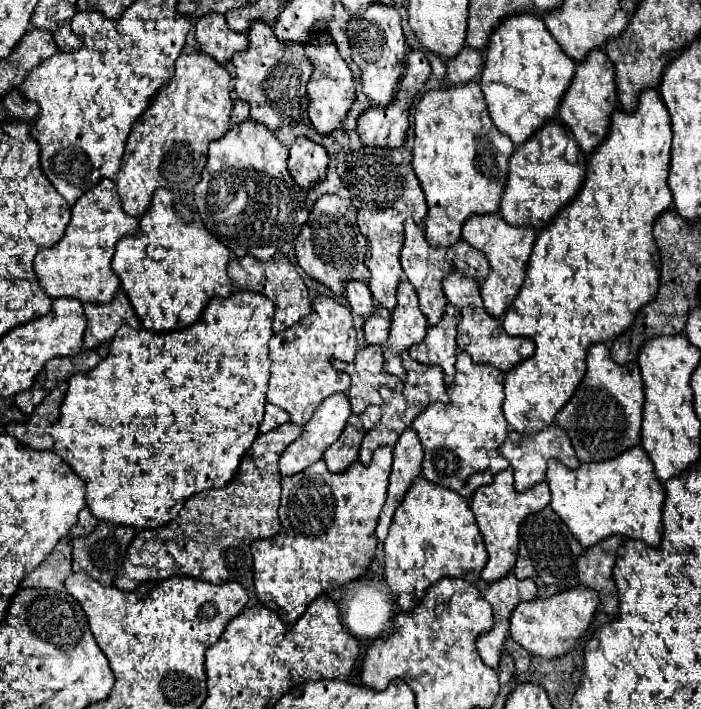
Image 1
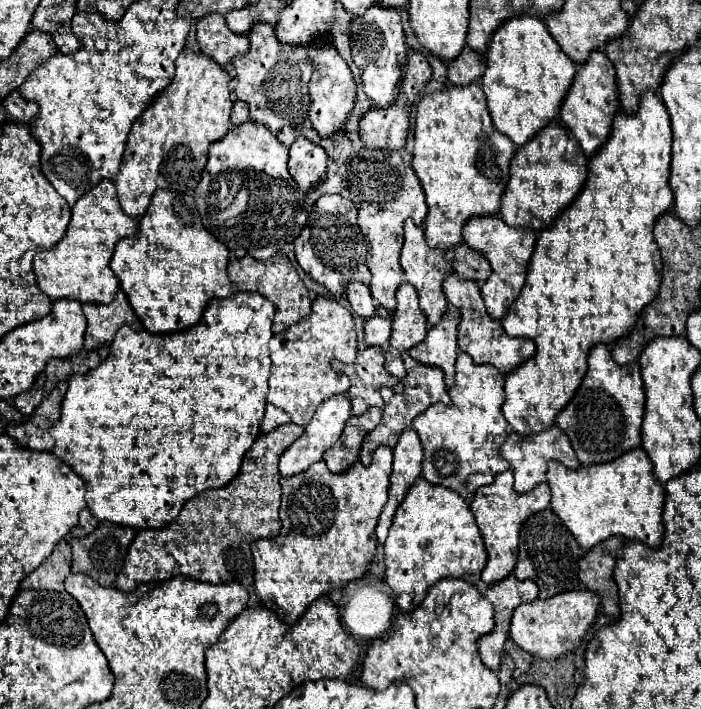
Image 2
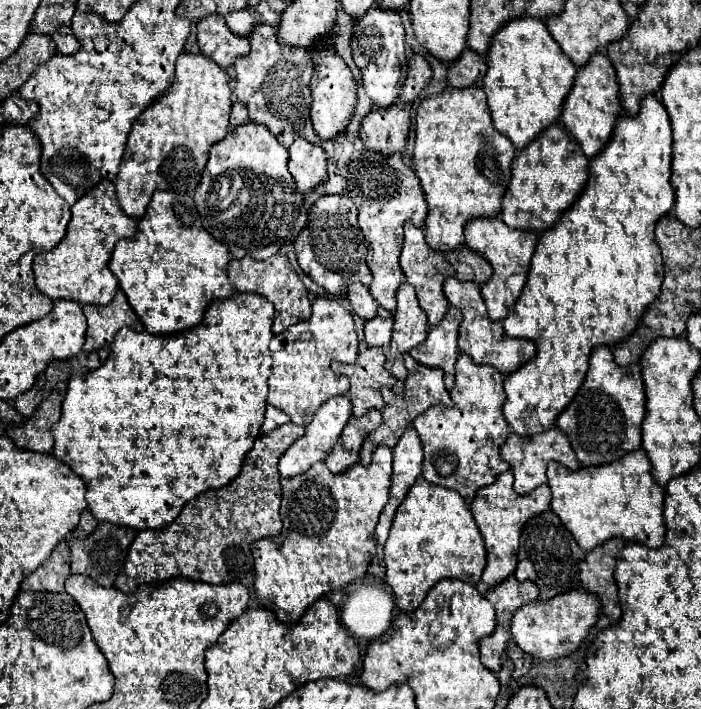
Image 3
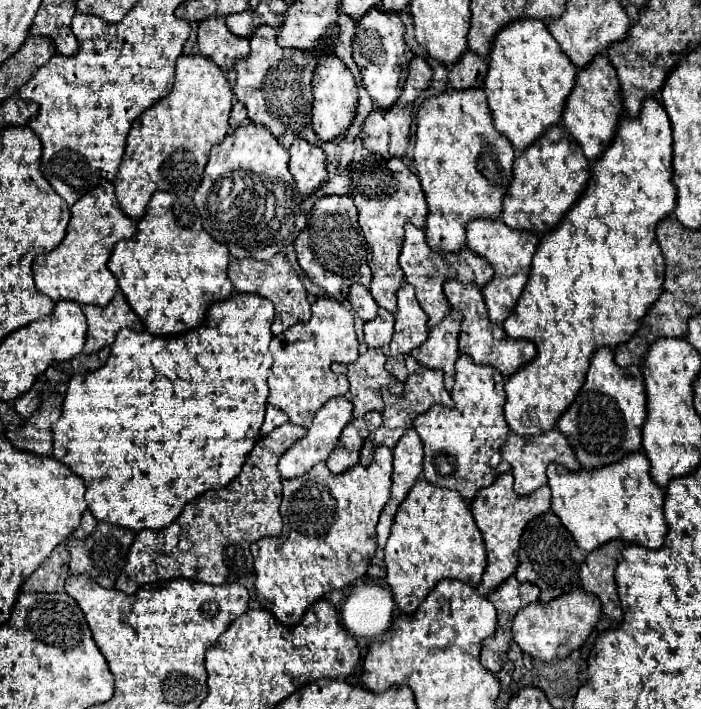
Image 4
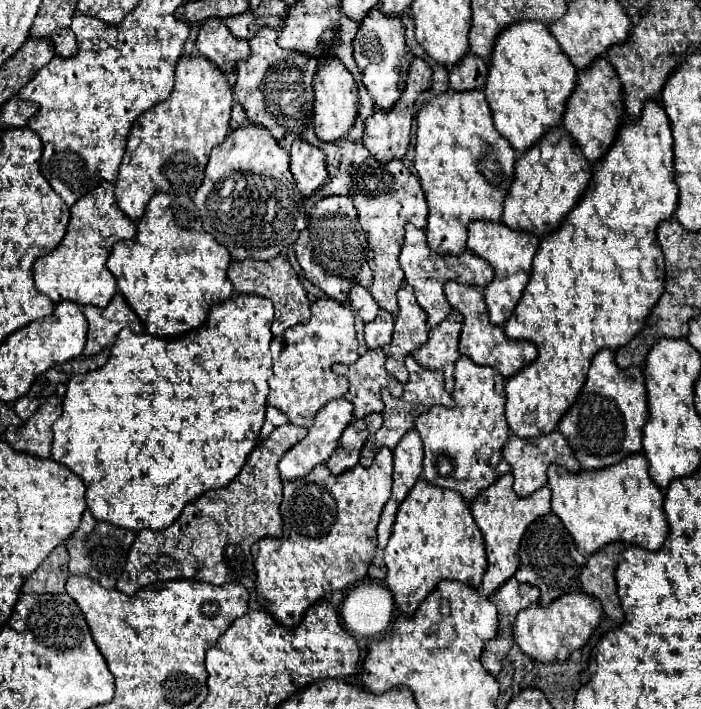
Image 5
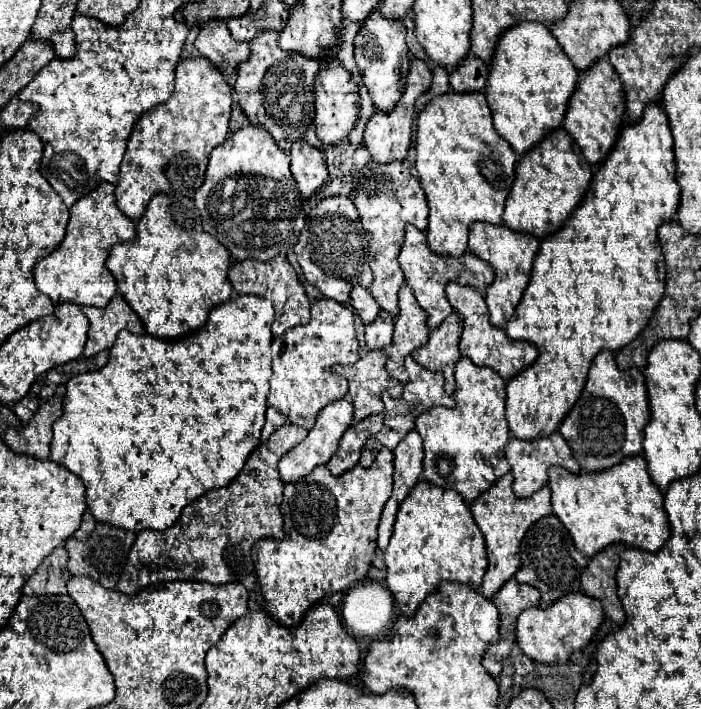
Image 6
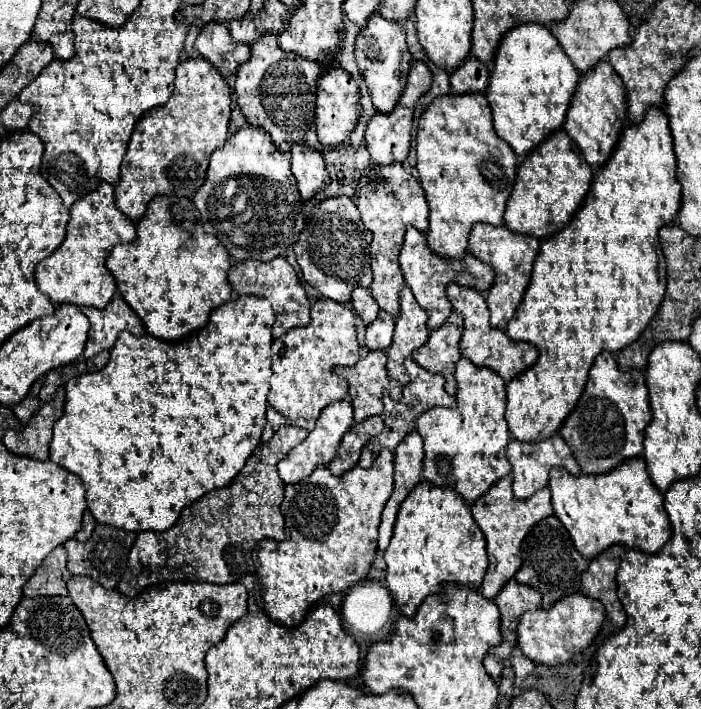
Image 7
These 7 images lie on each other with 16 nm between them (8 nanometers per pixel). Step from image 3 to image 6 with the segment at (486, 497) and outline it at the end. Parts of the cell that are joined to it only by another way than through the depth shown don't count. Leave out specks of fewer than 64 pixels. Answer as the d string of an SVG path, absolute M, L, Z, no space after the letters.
M506 474L500 480L496 480L484 494L480 494L472 502L472 516L476 524L480 526L484 538L486 538L486 550L488 550L488 570L484 574L482 582L482 594L486 598L492 598L520 568L520 542L528 528L534 524L534 520L540 520L544 516L552 514L550 504L550 490L544 486L540 492L534 492L530 498L516 498L512 492L512 476Z

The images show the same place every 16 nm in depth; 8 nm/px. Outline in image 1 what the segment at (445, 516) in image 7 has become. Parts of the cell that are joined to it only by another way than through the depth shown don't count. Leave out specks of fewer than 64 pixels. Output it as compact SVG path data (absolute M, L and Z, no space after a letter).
M418 476L402 504L396 508L394 522L384 542L384 578L394 592L398 606L404 612L414 610L422 602L426 590L446 576L478 584L486 558L486 546L468 502L458 492Z

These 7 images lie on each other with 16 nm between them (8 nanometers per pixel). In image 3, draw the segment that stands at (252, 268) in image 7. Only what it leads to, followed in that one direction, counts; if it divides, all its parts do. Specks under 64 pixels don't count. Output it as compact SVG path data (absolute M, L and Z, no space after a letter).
M276 254L266 262L256 262L250 256L244 260L232 258L230 266L228 266L228 278L232 280L232 284L238 292L254 292L254 294L260 294L260 296L272 300L272 304L276 308L276 320L274 320L276 334L284 332L288 326L292 326L300 320L308 320L308 316L310 316L308 290L304 288L300 276L294 272L288 258L282 254Z

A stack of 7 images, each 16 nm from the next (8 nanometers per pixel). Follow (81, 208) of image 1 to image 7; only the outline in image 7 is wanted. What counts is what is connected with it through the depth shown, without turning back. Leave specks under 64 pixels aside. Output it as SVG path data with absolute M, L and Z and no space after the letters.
M104 182L88 196L80 198L70 208L70 222L66 240L62 246L36 268L36 284L42 294L46 294L54 304L76 304L106 308L116 294L116 280L104 266L108 254L114 246L130 242L136 238L136 226L128 216L124 216L114 202L114 186Z

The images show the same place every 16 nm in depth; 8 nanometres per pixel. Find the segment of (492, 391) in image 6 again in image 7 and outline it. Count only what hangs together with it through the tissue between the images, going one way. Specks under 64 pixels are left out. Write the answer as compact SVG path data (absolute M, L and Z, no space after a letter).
M466 358L456 364L456 380L456 406L430 408L416 422L416 430L424 440L424 478L436 486L454 488L466 504L472 504L496 480L512 472L506 456L510 442L510 430L504 420L506 382L490 368L474 366Z

